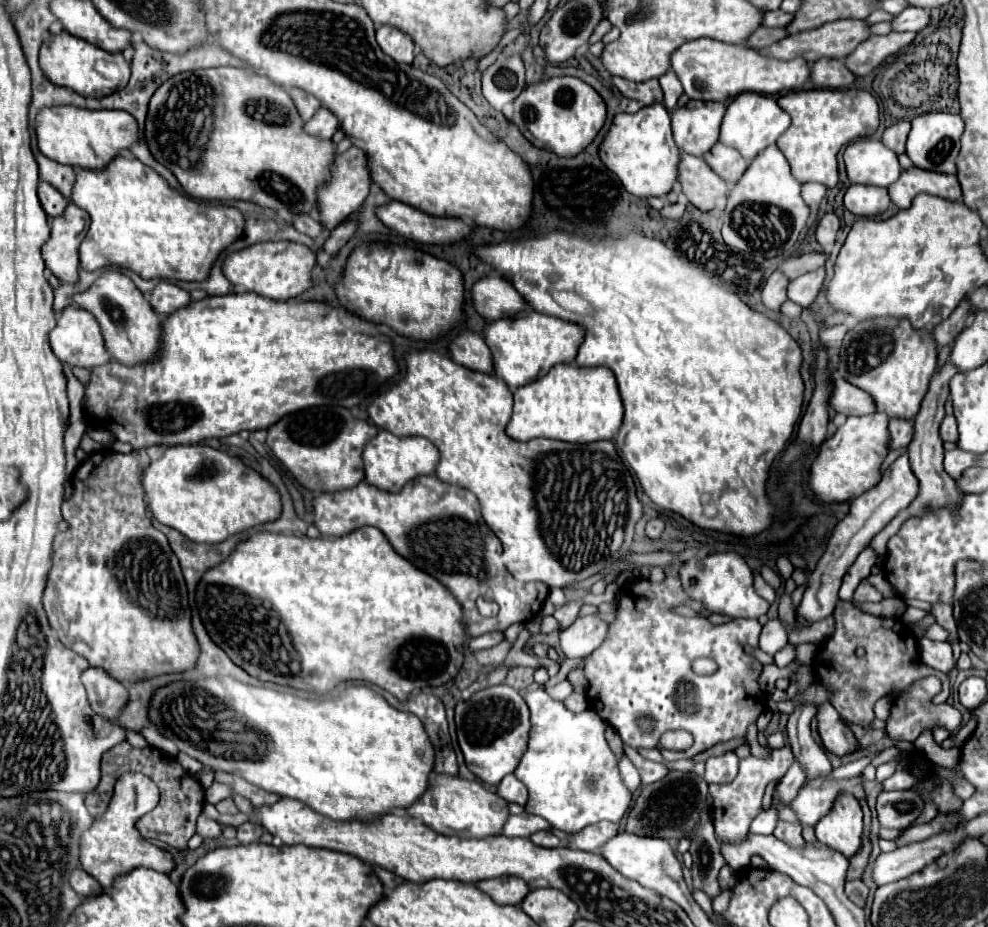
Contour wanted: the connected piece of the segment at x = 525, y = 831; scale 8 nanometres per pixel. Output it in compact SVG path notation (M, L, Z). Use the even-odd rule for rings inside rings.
M519 814L519 816L509 816L505 826L501 828L501 836L507 836L507 838L529 838L533 832L539 832L539 830L549 830L551 824L547 824L547 820L543 820L541 816L535 816L535 814Z

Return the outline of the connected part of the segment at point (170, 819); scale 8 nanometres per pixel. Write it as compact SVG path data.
M121 742L121 744L113 746L113 748L109 748L103 754L103 760L101 760L101 780L99 780L99 784L97 784L97 788L93 792L85 794L85 808L89 810L89 814L93 818L101 816L103 800L111 800L113 786L115 786L115 782L119 780L119 776L123 772L143 772L145 776L149 776L157 784L157 788L161 792L161 800L159 800L157 808L151 810L147 816L137 820L137 830L141 832L141 836L145 840L161 840L161 842L165 842L165 844L169 844L173 848L185 850L187 848L187 840L195 834L195 820L201 814L203 804L205 804L203 786L197 782L197 778L187 774L177 764L177 760L173 756L165 754L159 748L147 746L143 750L137 750L129 742Z

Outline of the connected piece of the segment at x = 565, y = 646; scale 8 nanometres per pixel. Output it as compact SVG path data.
M597 616L577 618L567 630L559 634L559 648L565 658L585 658L589 656L607 636L607 624Z

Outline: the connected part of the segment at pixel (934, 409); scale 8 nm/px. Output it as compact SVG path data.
M947 364L941 372L935 372L933 374L933 380L929 384L929 392L921 404L921 410L919 414L915 416L915 434L913 434L913 440L907 448L907 454L909 454L909 460L911 460L911 470L913 474L917 476L919 480L919 494L917 498L911 502L911 508L905 508L899 516L895 516L895 520L891 520L891 524L887 524L871 542L869 542L869 548L877 554L877 558L885 556L887 552L887 540L899 530L899 524L909 518L909 516L915 516L915 514L923 514L927 508L941 508L941 506L949 506L953 508L955 504L959 504L959 500L963 498L963 492L959 492L955 488L955 480L951 476L947 476L947 472L943 472L943 440L939 438L939 420L943 420L945 416L945 400L949 396L949 380L955 376L955 368L951 368L951 364Z

